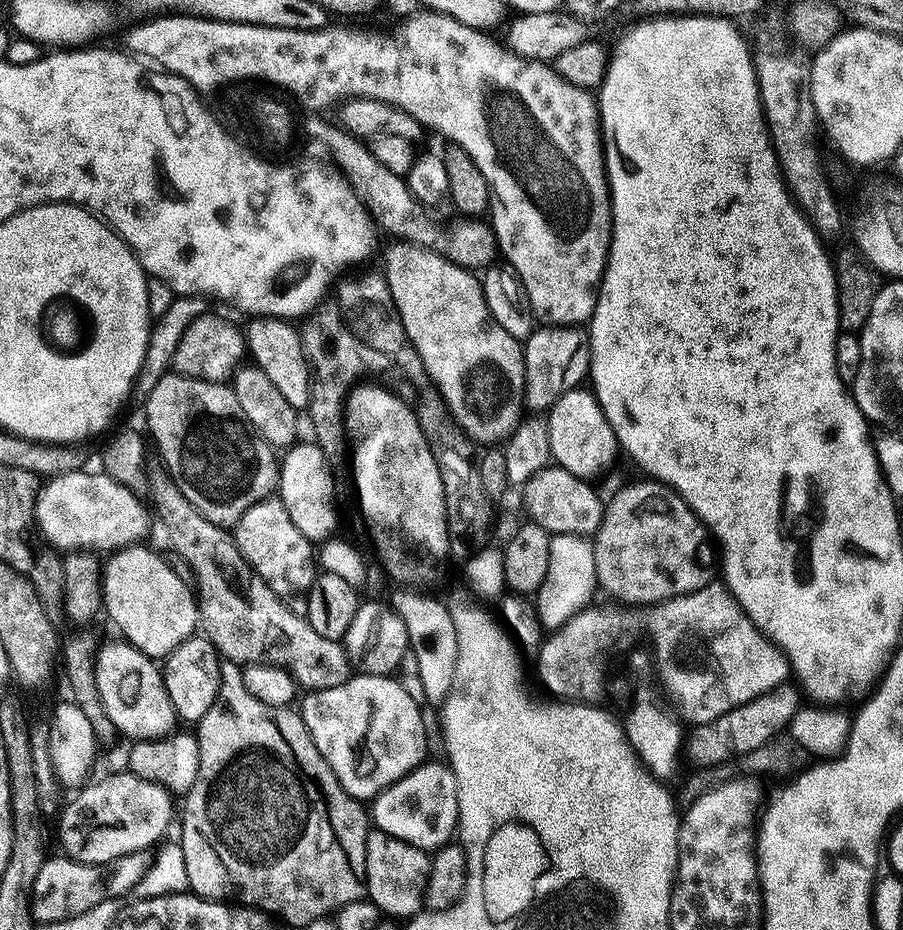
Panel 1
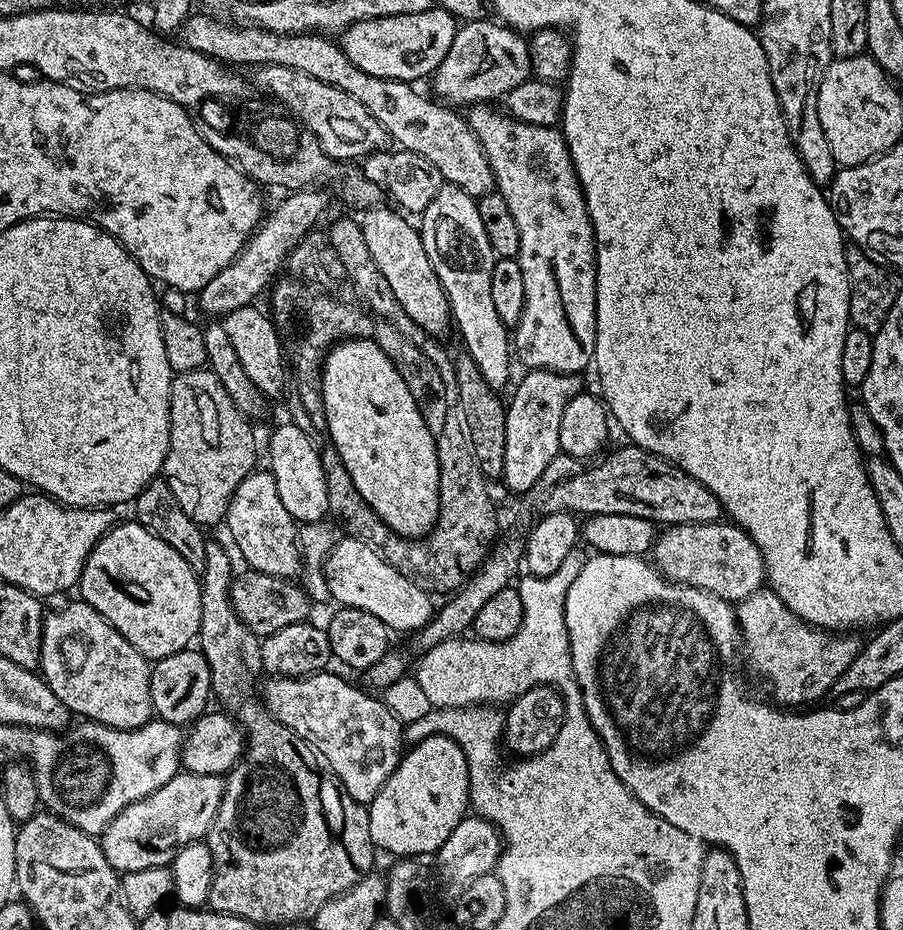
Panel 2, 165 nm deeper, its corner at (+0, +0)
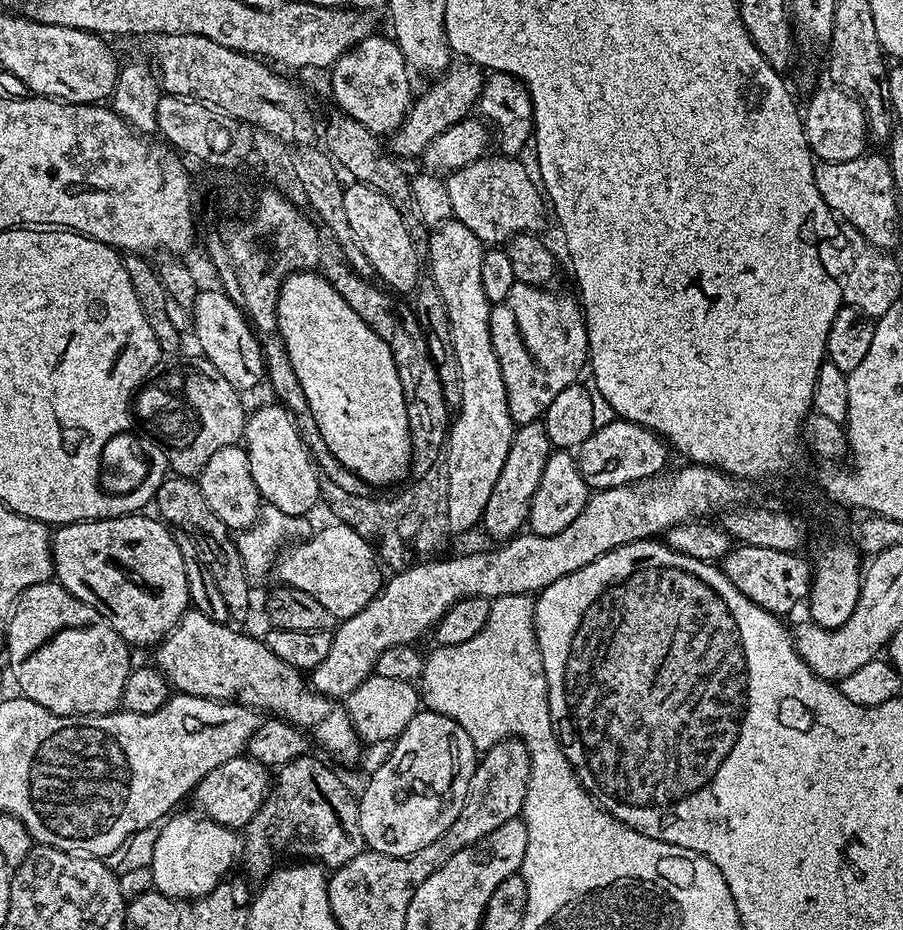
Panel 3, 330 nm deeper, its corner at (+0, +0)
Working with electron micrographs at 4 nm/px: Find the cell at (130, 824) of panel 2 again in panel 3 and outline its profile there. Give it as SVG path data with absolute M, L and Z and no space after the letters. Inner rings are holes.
M241 754L230 758L230 762L222 762L222 766L214 766L206 778L199 780L194 789L199 815L220 824L223 828L243 830L258 814L264 799L268 797L270 787L270 769L254 757Z

